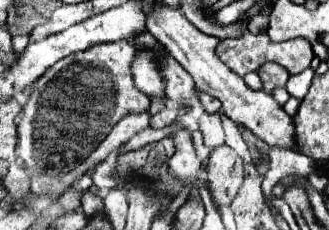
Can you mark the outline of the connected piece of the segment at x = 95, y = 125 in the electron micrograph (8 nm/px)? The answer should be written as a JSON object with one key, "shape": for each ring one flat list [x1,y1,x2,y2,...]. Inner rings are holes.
{"shape":[[111,42,99,44,85,52,71,54,57,64,53,64,35,84,33,92,27,96,27,102,21,110,21,120,17,124,17,158,31,172,41,174,65,174,83,162,111,132,111,128,127,114,139,114,149,110,151,102,143,96,131,78,131,58,135,48,129,42]]}

